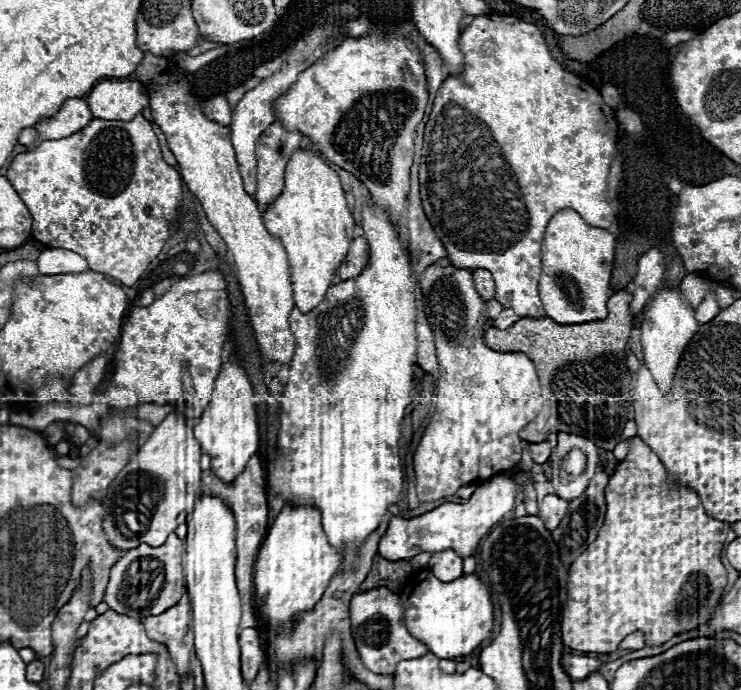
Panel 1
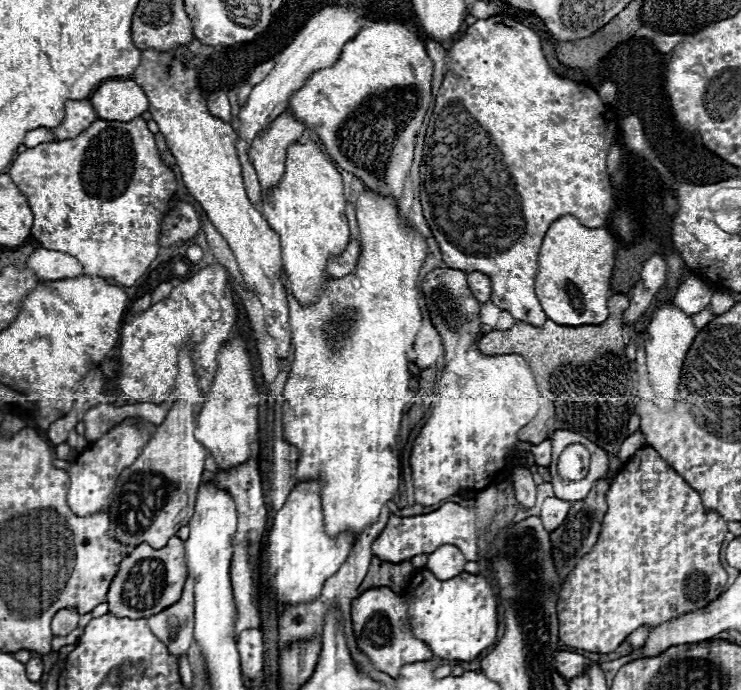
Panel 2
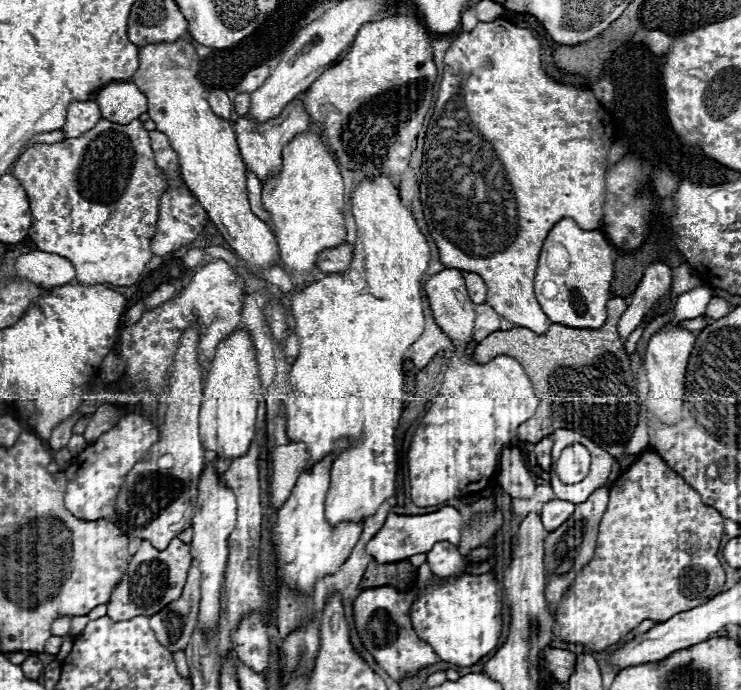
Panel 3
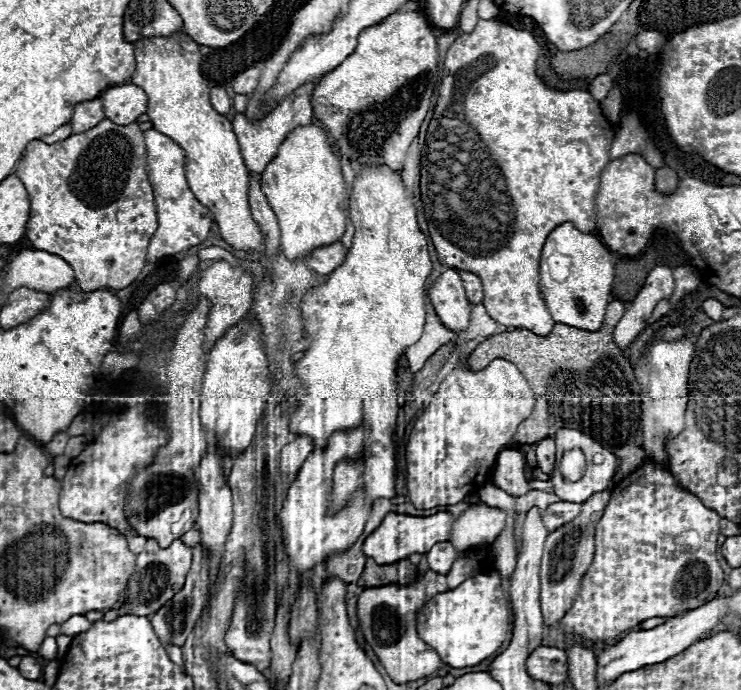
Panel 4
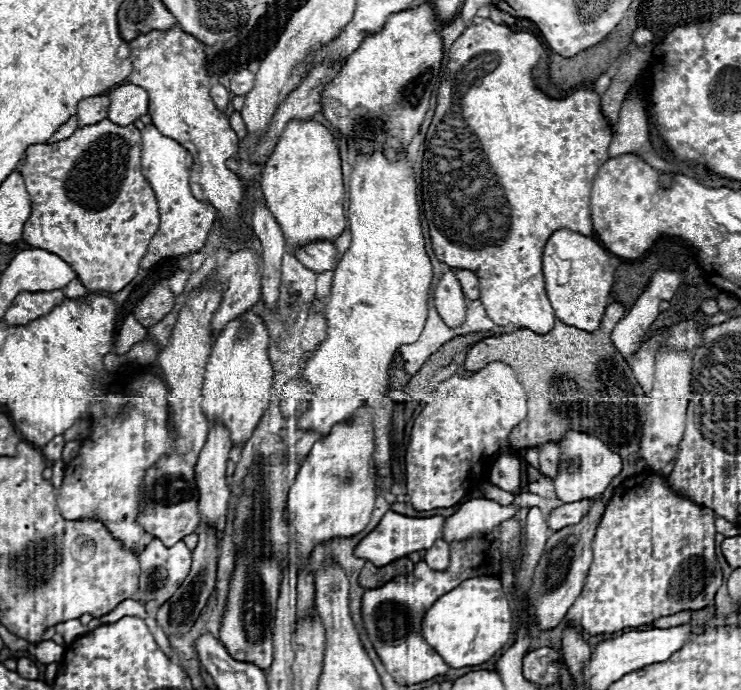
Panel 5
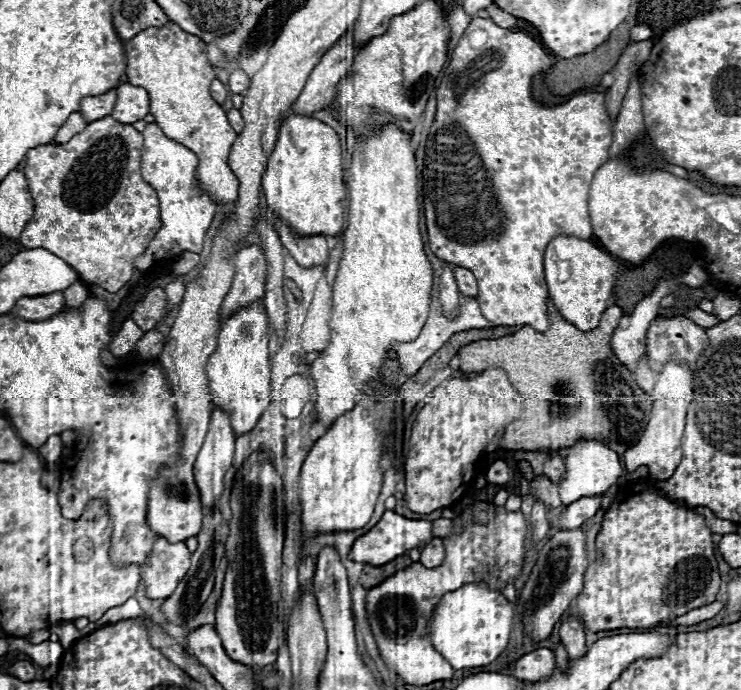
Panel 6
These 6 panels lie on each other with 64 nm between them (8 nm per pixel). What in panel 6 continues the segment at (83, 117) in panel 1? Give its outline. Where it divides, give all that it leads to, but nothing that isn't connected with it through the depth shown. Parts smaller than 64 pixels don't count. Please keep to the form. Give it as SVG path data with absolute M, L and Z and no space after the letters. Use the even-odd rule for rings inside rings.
M116 88L100 94L100 96L88 96L80 102L80 114L86 122L100 120L112 112L112 106L116 104Z

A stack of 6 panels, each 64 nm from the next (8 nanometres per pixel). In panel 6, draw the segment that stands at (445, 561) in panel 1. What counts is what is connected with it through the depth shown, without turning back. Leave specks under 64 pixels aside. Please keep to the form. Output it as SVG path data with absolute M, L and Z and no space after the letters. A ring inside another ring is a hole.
M434 538L430 544L424 546L422 556L420 556L420 562L422 562L426 568L438 568L438 566L442 566L444 556L446 556L446 554L444 554L442 538Z

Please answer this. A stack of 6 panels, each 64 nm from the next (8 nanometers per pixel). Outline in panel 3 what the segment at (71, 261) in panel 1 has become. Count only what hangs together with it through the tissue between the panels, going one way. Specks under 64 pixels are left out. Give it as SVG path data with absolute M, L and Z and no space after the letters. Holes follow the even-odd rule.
M42 250L22 254L16 260L14 274L18 278L28 278L30 282L36 282L36 286L46 290L52 286L60 286L64 282L72 282L76 278L74 264L68 258Z

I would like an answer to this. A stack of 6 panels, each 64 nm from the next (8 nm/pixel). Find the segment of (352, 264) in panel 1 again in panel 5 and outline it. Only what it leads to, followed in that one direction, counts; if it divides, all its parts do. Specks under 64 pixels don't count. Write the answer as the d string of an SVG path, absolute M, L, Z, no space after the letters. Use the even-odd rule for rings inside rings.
M312 242L296 250L296 258L314 272L328 272L336 266L336 246L332 242Z

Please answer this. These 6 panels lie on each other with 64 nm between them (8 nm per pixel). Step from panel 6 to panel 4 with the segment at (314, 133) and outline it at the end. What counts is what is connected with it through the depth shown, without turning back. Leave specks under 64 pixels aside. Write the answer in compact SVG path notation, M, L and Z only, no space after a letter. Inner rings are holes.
M302 126L292 130L288 138L280 144L276 158L266 166L262 178L262 192L274 210L280 226L280 248L290 262L304 262L316 248L330 246L338 242L346 230L346 212L342 208L346 198L346 186L340 172L340 160L332 146L326 142L326 134L318 126Z

